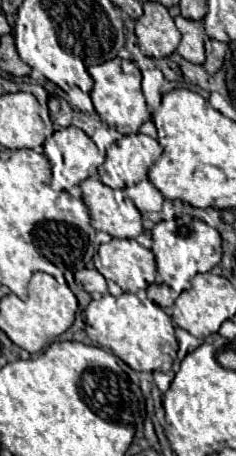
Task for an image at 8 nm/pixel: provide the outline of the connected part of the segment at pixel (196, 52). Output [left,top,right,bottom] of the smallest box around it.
[176,16,204,64]

